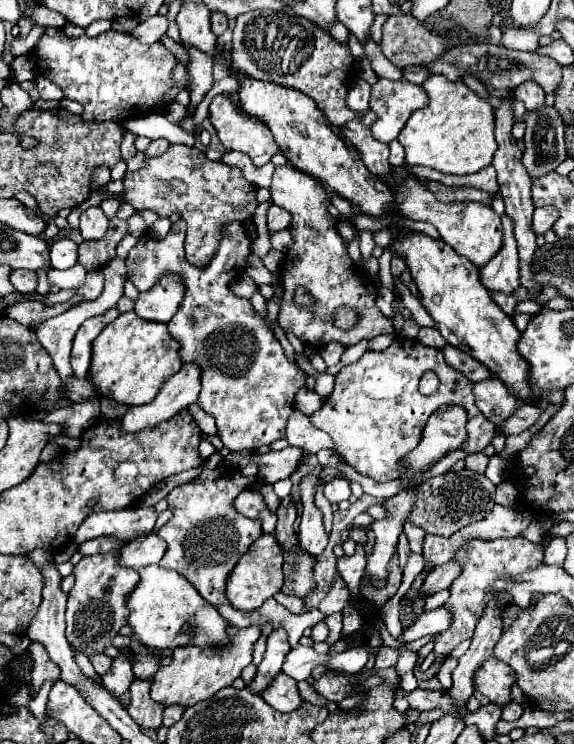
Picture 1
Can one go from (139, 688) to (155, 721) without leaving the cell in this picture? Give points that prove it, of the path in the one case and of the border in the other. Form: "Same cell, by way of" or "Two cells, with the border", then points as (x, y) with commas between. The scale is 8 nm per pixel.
Same cell, by way of (151, 705)

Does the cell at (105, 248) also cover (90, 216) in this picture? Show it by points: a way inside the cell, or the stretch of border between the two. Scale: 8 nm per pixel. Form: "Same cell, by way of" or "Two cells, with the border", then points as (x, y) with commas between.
Two cells, with the border (85, 240), (100, 240), (101, 238), (103, 238), (103, 236), (105, 236), (105, 234), (107, 233), (110, 224), (110, 219)

